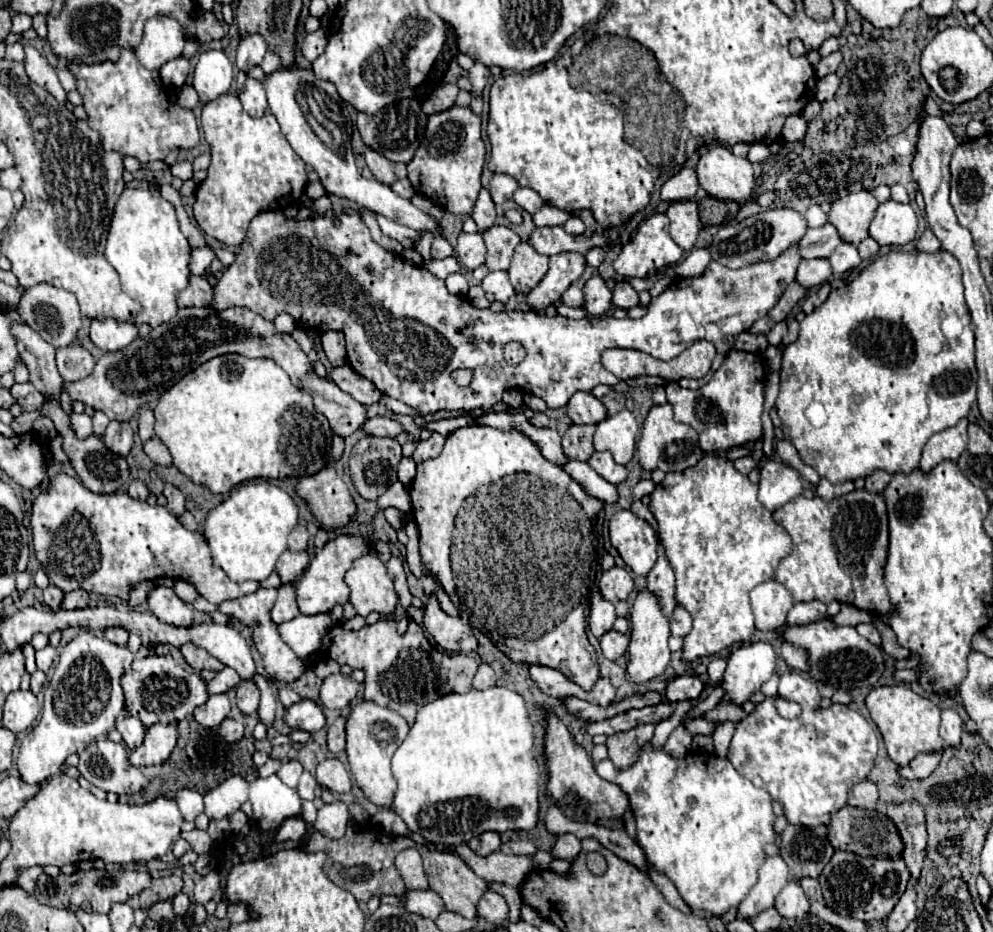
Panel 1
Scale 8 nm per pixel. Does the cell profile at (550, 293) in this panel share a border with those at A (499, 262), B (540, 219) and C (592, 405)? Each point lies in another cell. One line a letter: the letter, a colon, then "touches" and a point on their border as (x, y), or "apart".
A: apart
B: apart
C: apart

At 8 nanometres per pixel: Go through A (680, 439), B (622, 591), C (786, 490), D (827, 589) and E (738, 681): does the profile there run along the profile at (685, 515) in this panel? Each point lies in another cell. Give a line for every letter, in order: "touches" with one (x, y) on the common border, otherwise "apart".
A: touches (687, 467)
B: apart
C: touches (760, 501)
D: touches (791, 542)
E: touches (741, 644)

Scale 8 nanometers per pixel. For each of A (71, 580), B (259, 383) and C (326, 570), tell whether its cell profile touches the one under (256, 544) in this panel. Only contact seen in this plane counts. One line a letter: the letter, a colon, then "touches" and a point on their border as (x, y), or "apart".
A: touches (221, 567)
B: touches (248, 480)
C: apart

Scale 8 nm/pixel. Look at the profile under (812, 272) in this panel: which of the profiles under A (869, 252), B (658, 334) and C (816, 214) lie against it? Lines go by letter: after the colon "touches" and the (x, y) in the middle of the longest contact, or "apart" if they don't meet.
A: apart
B: touches (797, 268)
C: apart

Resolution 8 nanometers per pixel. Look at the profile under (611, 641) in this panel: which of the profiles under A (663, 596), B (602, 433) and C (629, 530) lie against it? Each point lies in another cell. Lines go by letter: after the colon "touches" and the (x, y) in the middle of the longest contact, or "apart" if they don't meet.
A: apart
B: apart
C: apart

